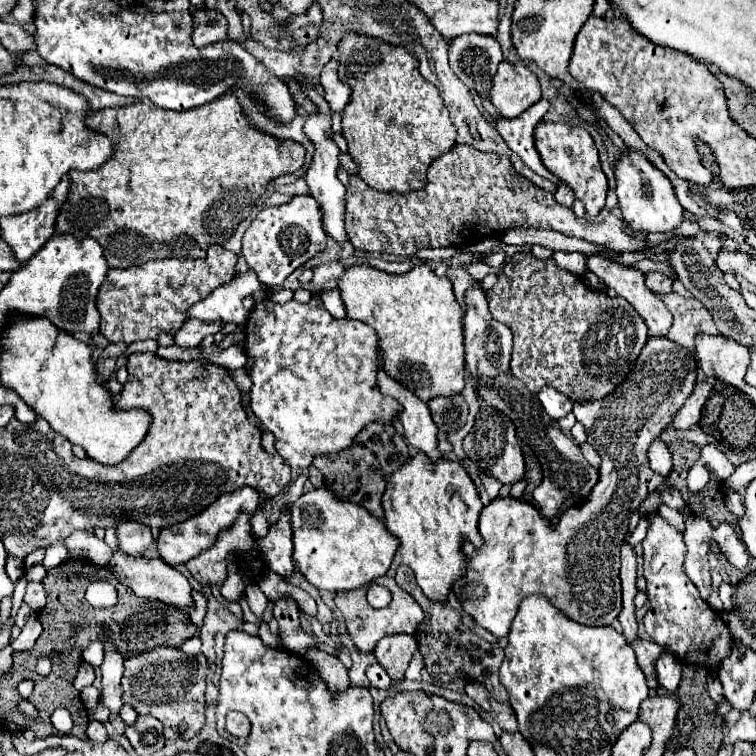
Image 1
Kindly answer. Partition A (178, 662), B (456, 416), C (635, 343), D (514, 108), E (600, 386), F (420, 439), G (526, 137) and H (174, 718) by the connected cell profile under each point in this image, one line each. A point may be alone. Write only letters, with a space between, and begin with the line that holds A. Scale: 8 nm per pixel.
A H
B
C E
D
F
G

